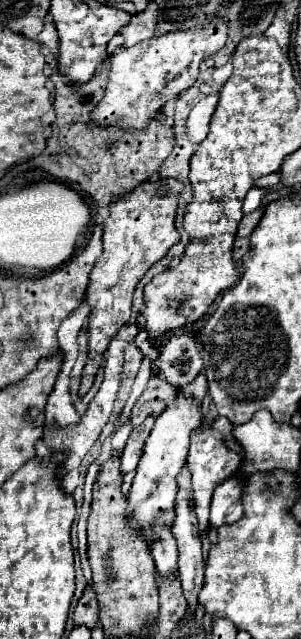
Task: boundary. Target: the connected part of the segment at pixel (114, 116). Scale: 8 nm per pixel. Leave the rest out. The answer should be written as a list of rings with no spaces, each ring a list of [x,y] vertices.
[[[213,19],[209,25],[195,27],[195,31],[175,31],[161,37],[151,37],[129,49],[121,49],[111,59],[109,83],[103,99],[91,111],[91,121],[103,127],[147,129],[149,121],[157,117],[167,101],[177,99],[185,89],[195,85],[199,63],[213,57],[225,45],[225,41],[225,23]]]

